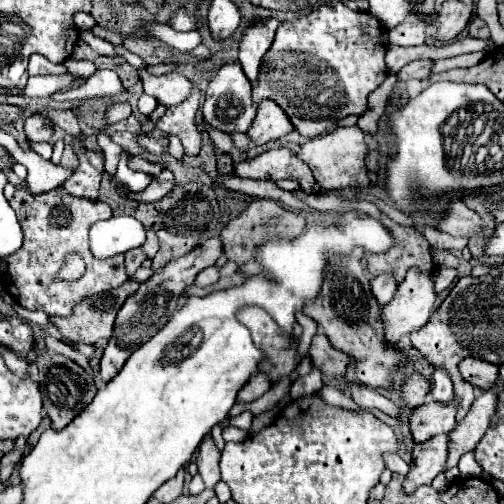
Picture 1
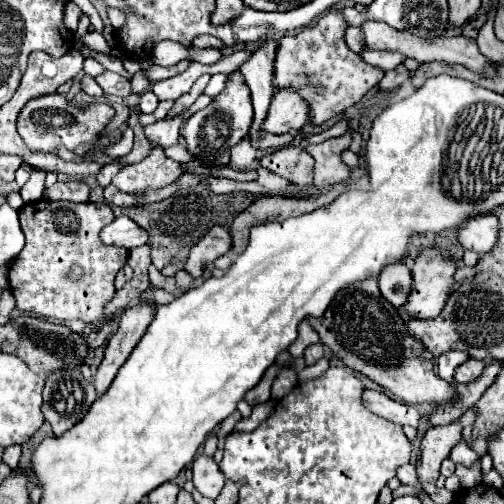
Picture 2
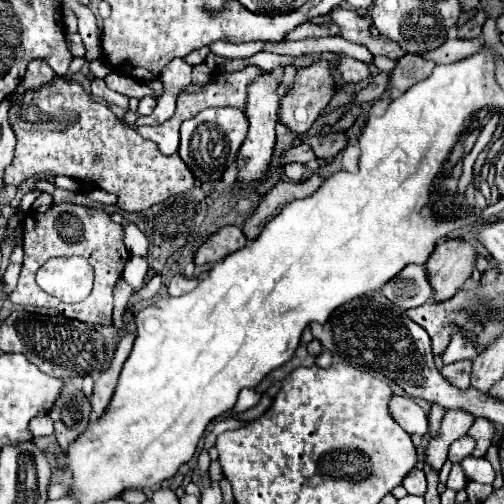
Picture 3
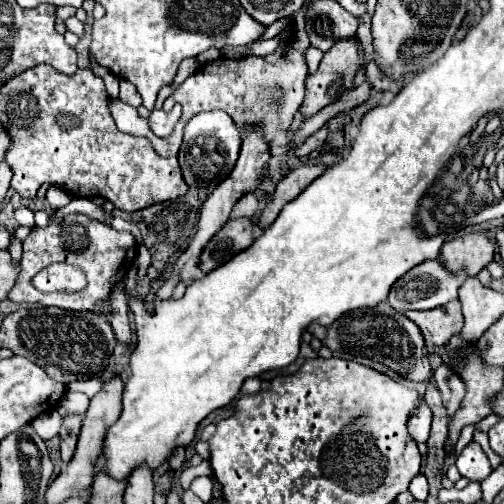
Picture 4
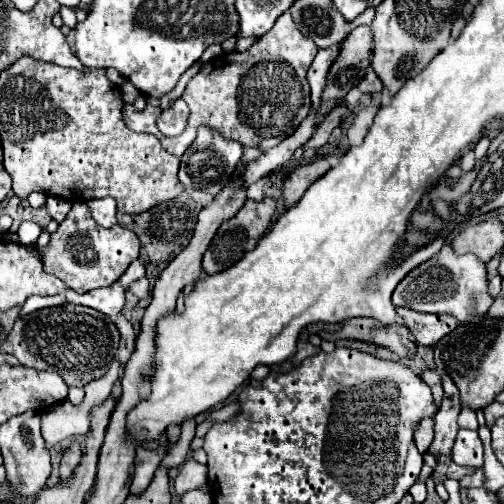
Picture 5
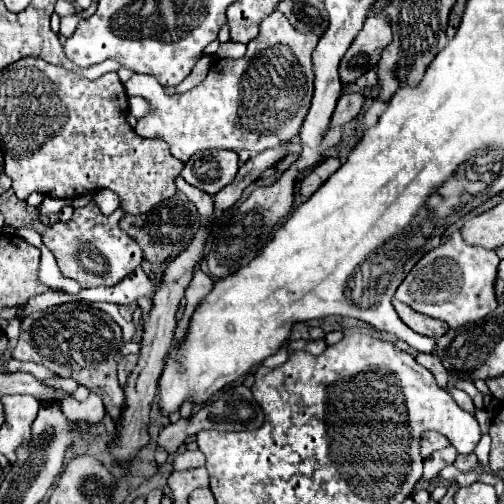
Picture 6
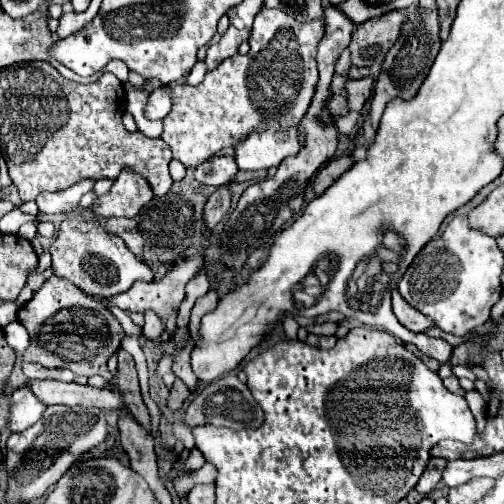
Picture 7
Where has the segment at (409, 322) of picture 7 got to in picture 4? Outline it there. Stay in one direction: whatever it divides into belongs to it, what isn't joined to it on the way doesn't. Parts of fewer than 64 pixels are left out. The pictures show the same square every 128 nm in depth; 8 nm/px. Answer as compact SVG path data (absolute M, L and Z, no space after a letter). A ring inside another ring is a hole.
M452 300L446 306L432 308L432 310L406 310L404 314L418 324L424 334L426 350L434 352L438 346L448 344L448 340L456 334L456 328L462 326L462 312L460 300Z

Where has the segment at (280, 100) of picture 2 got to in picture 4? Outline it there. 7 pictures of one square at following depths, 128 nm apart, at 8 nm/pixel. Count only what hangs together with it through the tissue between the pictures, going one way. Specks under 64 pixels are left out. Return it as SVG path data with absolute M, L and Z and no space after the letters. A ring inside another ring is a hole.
M340 40L336 42L328 52L324 52L324 58L314 74L308 74L306 78L306 96L300 106L302 118L310 118L316 112L320 112L324 106L336 102L344 92L348 92L354 84L354 74L358 72L358 46L356 40Z

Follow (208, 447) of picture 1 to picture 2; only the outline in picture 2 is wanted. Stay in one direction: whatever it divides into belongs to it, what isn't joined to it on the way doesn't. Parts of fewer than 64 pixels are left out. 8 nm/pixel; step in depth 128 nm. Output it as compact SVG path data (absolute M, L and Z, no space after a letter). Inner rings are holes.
M200 454L194 464L192 464L192 472L194 472L194 484L196 484L196 490L206 496L206 498L216 498L224 486L224 474L220 472L218 464L214 462L214 458L206 456L206 454Z

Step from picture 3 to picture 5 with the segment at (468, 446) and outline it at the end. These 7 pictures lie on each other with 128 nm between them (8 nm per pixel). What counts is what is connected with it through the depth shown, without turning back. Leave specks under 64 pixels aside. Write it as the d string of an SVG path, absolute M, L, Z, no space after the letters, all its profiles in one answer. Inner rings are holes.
M462 408L460 416L458 416L458 426L460 426L460 428L468 428L468 430L476 430L476 428L478 428L476 412L472 412L470 408Z

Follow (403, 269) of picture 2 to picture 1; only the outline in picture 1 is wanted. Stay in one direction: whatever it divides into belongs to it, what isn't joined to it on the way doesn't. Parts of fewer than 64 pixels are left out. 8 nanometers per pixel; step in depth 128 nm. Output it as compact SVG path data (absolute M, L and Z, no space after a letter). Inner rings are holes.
M380 274L370 282L370 290L372 290L372 294L374 294L374 298L378 300L380 306L384 306L384 304L388 304L392 300L396 288L398 288L396 280L392 276L388 276L388 274Z

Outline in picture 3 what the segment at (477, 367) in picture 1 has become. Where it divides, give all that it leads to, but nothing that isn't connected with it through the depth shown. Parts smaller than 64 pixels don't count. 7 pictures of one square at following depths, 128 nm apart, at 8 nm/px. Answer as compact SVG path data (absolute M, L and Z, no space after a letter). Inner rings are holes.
M460 360L458 364L444 366L442 376L454 384L456 388L468 388L470 386L470 372L472 372L472 360Z

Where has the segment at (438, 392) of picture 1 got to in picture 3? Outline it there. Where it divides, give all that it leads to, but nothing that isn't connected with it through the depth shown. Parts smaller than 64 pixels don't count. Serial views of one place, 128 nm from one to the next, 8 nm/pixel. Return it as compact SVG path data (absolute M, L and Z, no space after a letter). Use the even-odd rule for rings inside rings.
M456 334L456 336L452 336L450 346L442 354L442 362L444 364L454 364L454 362L460 362L460 360L472 360L474 356L476 356L476 348L474 348L472 340Z

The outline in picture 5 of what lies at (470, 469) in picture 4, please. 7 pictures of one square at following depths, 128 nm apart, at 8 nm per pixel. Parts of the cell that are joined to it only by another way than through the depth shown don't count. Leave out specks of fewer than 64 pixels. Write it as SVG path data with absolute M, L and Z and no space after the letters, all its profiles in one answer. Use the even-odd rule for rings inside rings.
M460 430L458 432L456 448L454 448L454 462L464 468L474 468L474 470L482 468L482 464L484 464L482 442L480 442L476 430Z

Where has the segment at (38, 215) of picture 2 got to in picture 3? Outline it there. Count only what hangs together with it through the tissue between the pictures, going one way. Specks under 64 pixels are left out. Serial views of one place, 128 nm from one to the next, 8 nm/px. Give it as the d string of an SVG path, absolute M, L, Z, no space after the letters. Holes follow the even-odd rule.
M52 204L42 214L36 210L26 212L22 220L22 236L24 236L22 272L20 272L16 290L10 294L10 302L18 306L54 308L62 316L72 320L110 326L112 324L112 290L122 276L126 260L130 258L130 252L124 248L124 242L120 236L120 224L112 222L110 214L104 210L78 206L78 204ZM54 256L82 256L90 262L90 266L94 266L94 288L84 302L62 304L60 300L56 300L54 296L38 288L34 276L38 268L48 258L54 258Z

